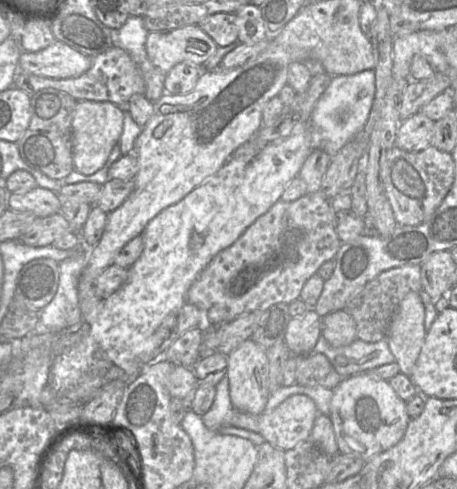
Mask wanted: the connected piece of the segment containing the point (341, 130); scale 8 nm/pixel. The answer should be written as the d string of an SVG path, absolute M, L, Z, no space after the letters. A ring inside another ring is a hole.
M364 70L353 75L332 76L329 86L320 96L311 115L310 131L312 149L320 149L330 157L333 157L352 138L363 131L371 112L375 91L375 73L373 70ZM361 90L367 90L367 95L363 98L359 98L358 96Z

